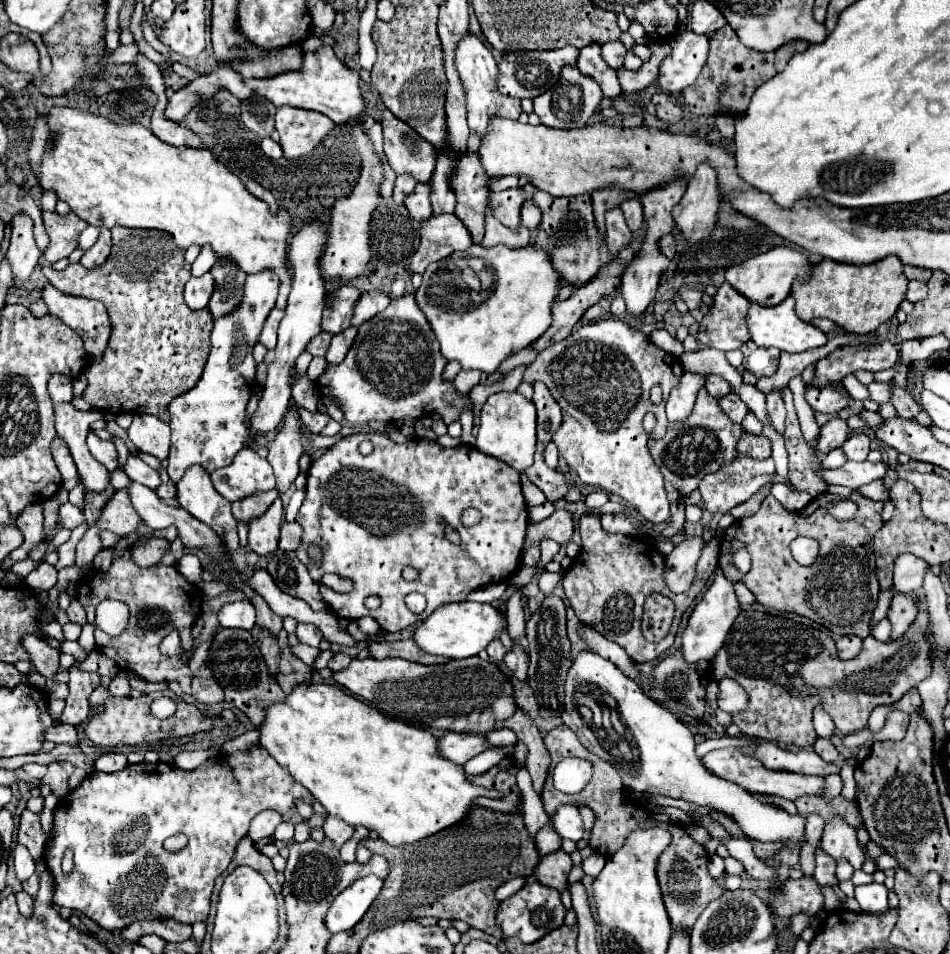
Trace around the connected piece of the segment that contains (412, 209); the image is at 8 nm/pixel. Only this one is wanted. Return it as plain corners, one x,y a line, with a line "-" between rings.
416,184
414,192
406,198
404,206
408,208
410,216
418,222
422,222
422,218
432,214
432,206
430,206
430,186
428,184

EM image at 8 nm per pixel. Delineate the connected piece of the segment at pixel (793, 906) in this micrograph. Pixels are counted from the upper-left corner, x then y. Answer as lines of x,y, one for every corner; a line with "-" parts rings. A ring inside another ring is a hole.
790,878
786,880
786,894
772,894
770,906
778,916
784,918
790,918
794,912
806,912
816,916
824,908
822,886
814,878

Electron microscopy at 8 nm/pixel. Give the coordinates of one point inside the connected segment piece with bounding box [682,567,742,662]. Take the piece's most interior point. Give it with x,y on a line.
714,614

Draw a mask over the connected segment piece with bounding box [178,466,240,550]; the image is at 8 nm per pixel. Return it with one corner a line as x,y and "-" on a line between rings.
192,466
178,482
178,504
222,536
230,550
238,550
240,542
230,502
214,490
210,474
206,474
202,466

